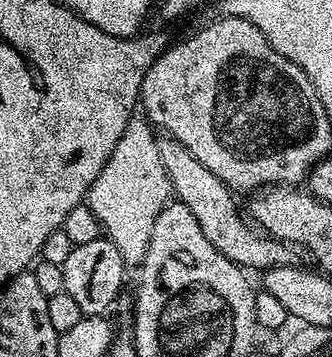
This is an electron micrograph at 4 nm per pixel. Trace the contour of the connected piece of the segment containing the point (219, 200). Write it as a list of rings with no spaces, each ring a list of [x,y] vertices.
[[[164,134],[157,136],[157,142],[160,161],[163,162],[170,180],[172,195],[180,204],[187,206],[187,210],[191,210],[195,222],[199,222],[199,230],[203,230],[207,242],[211,242],[211,246],[215,246],[215,250],[219,250],[223,258],[241,265],[246,270],[264,270],[276,268],[278,264],[290,263],[290,245],[258,231],[243,215],[242,209],[241,212],[237,209],[238,197],[229,191],[229,187],[222,180],[215,178],[215,174],[211,174],[211,170],[207,170],[207,166],[203,166],[203,162],[199,162],[199,158],[195,158],[195,154],[187,150],[187,146],[179,143],[174,136]]]

